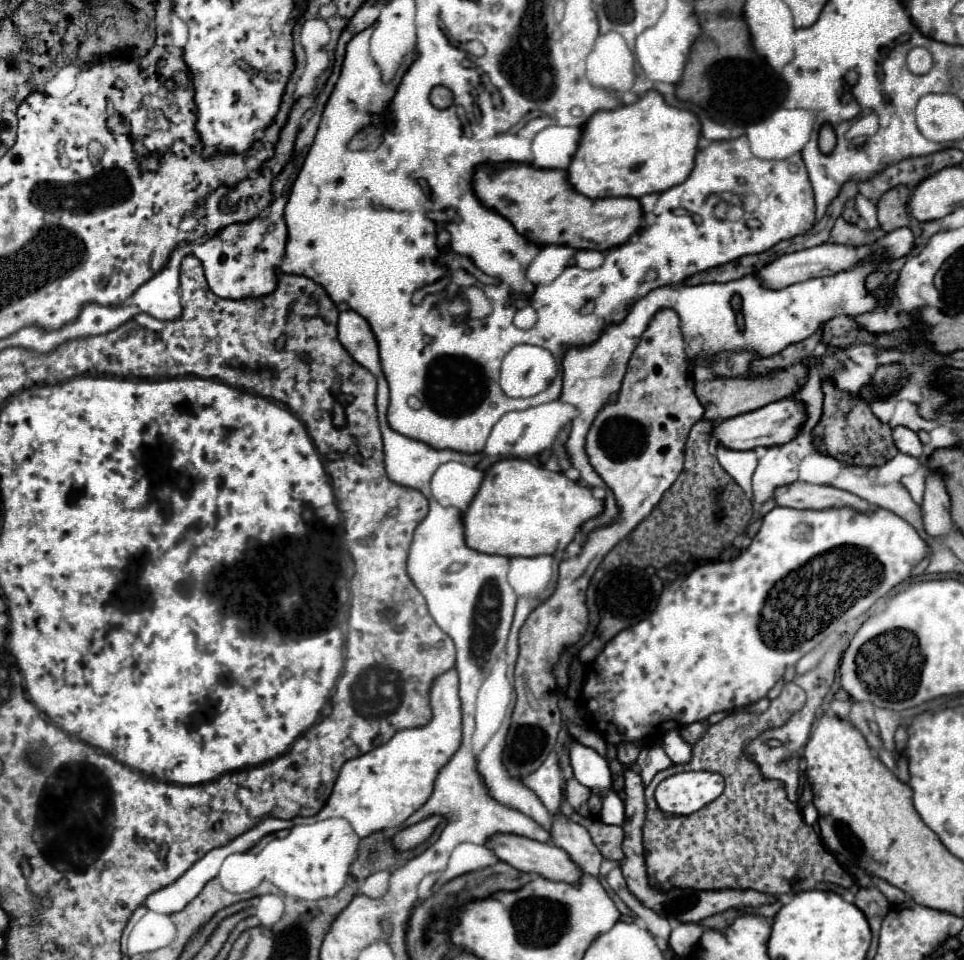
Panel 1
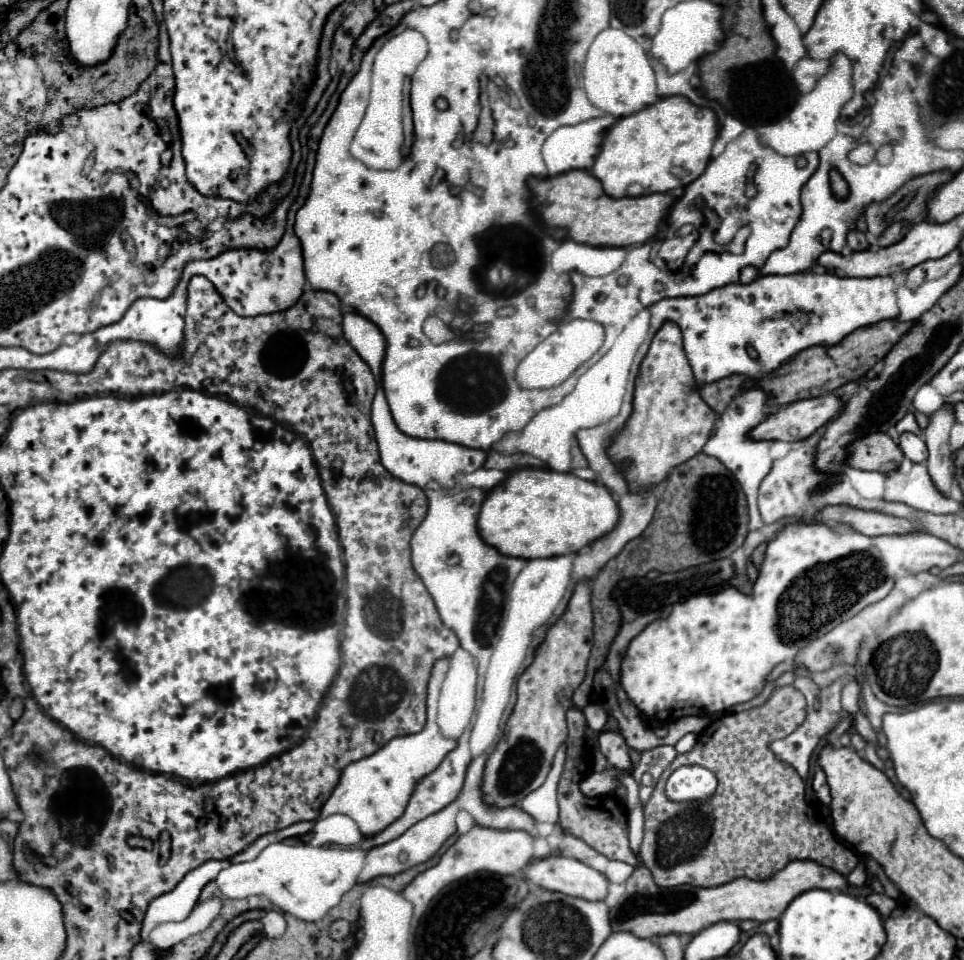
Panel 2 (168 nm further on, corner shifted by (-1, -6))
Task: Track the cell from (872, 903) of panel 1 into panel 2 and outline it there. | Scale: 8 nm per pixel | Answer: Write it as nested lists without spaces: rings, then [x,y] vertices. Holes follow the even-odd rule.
[[[878,893],[870,895],[870,897],[868,897],[868,903],[878,909],[878,913],[882,915],[882,919],[886,919],[886,917],[892,913],[892,909],[896,907],[896,901],[894,901],[892,897],[888,897],[888,895],[878,895]]]

